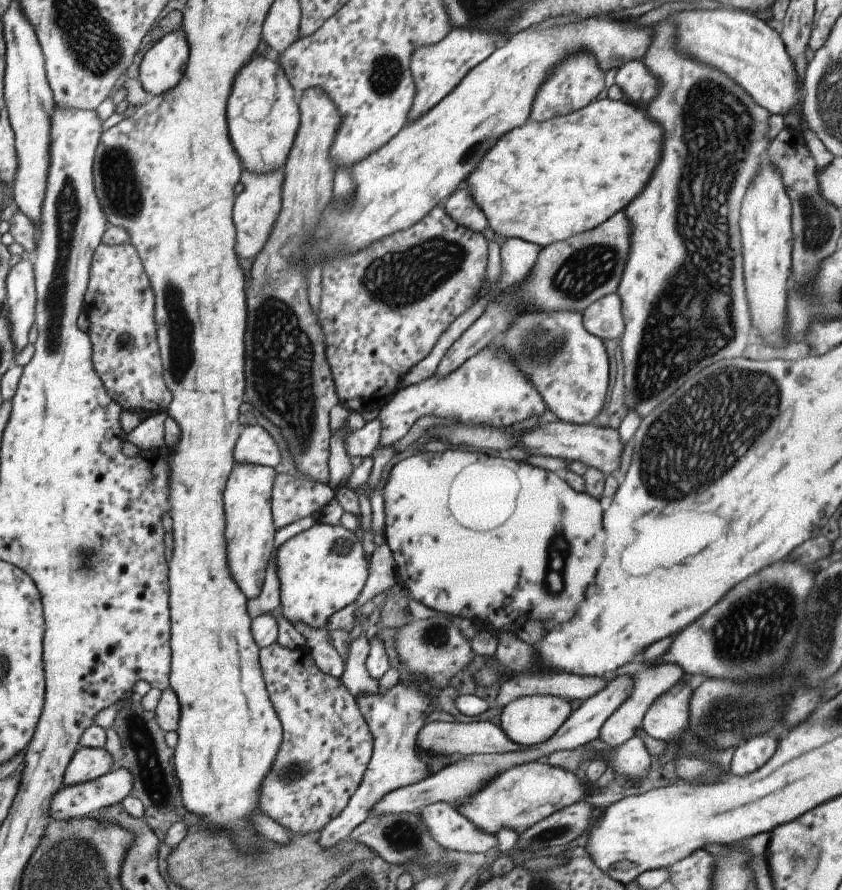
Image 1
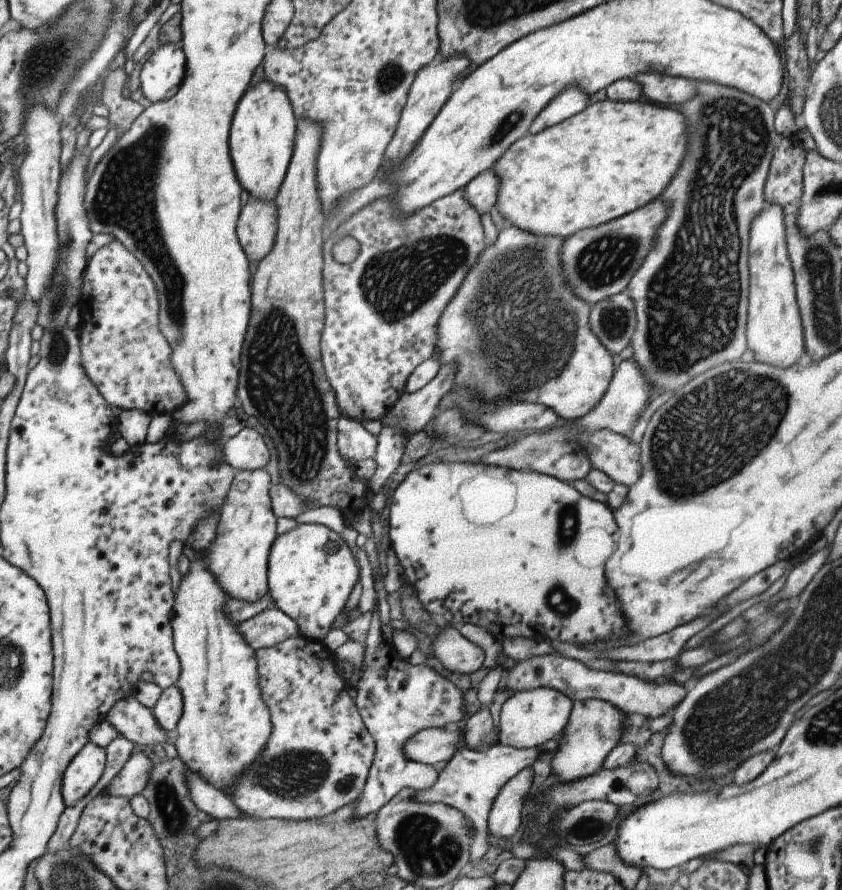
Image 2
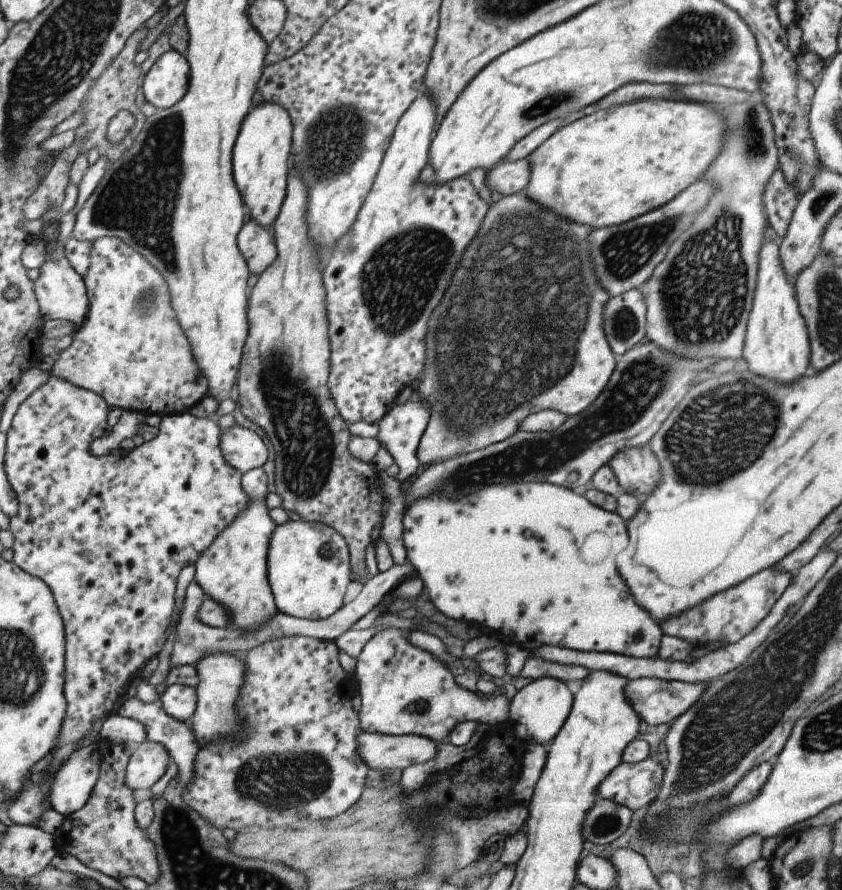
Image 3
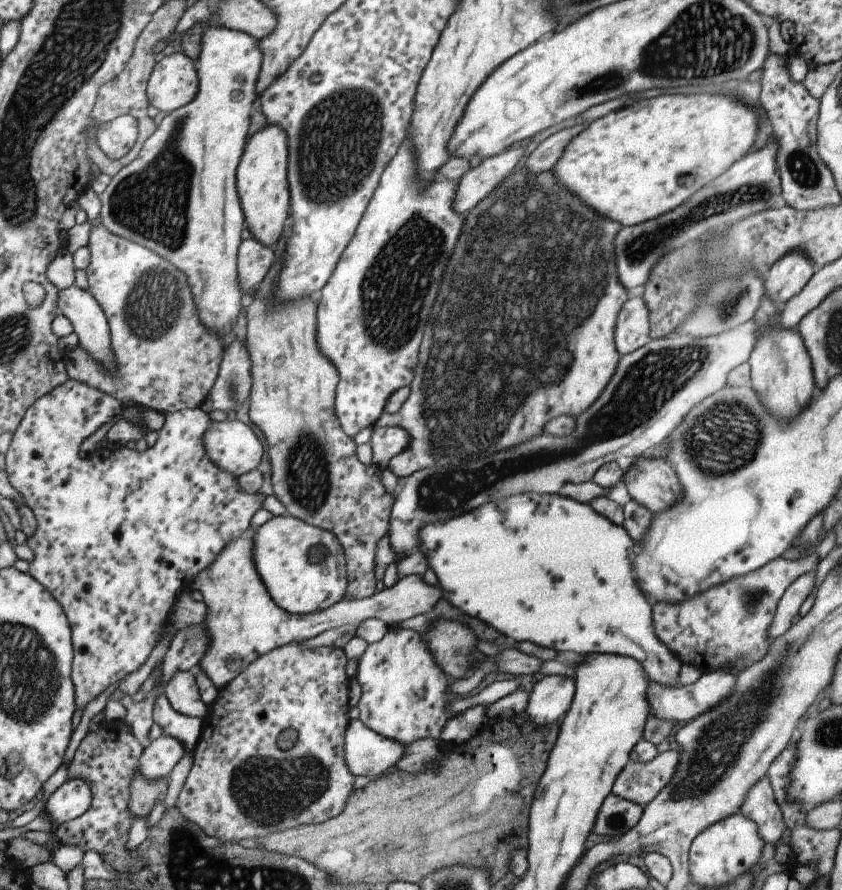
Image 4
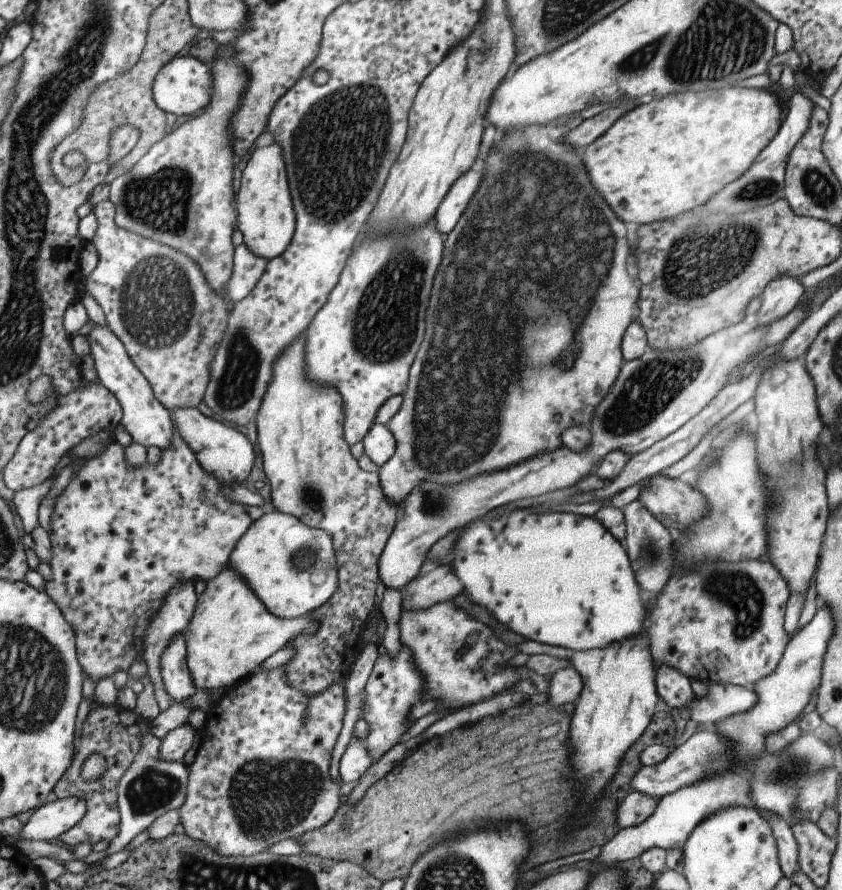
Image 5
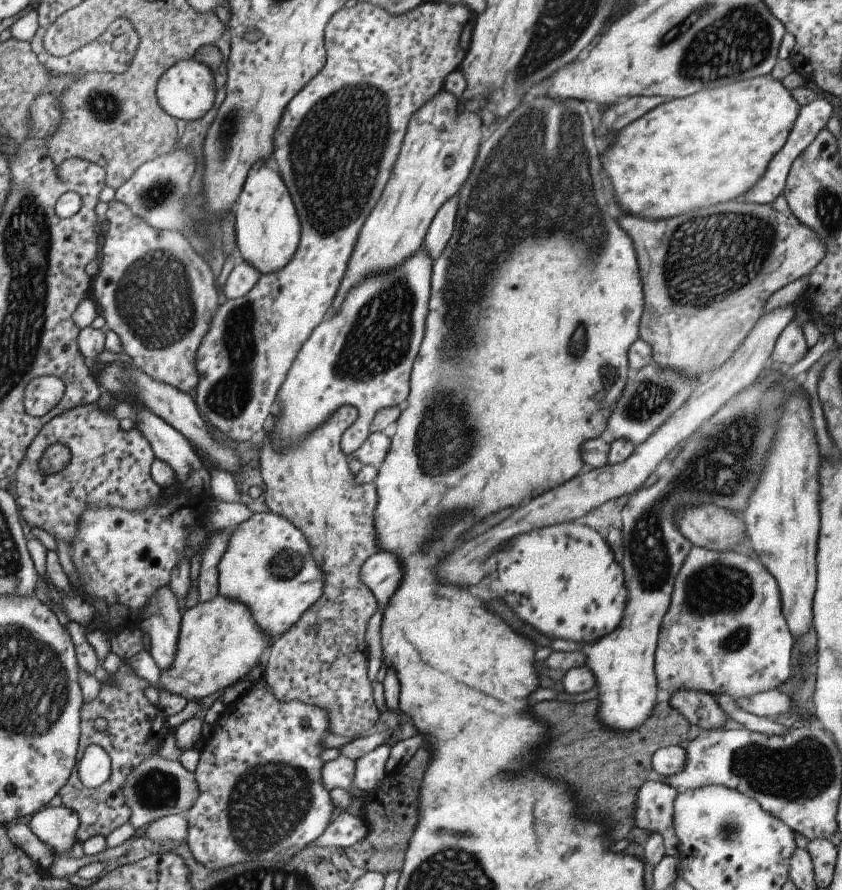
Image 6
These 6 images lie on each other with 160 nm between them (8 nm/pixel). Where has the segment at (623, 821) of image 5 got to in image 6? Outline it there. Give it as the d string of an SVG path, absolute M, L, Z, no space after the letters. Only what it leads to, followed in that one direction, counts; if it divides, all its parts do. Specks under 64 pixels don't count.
M652 776L633 794L636 798L634 826L648 833L659 833L663 843L664 855L677 857L678 842L672 819L674 800L678 790L660 778Z

